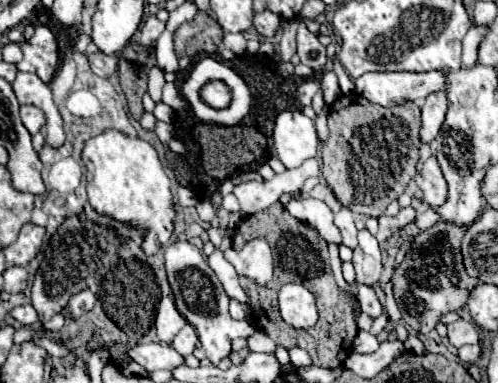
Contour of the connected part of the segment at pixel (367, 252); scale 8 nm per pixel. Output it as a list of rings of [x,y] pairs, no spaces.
[[[365,229],[359,231],[359,245],[353,253],[353,267],[355,267],[355,283],[375,287],[381,279],[381,249],[377,239]]]

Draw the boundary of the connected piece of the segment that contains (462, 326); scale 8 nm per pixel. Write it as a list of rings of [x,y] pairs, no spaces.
[[[457,319],[455,323],[449,325],[447,329],[447,337],[449,337],[449,343],[459,349],[467,343],[479,343],[479,335],[477,335],[477,329],[473,323],[469,321],[463,321],[463,319]]]

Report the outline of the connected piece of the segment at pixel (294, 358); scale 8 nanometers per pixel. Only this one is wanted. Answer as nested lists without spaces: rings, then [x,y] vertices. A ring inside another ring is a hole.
[[[293,347],[293,349],[289,349],[289,355],[291,355],[291,363],[295,367],[311,367],[311,357],[309,357],[307,351]]]

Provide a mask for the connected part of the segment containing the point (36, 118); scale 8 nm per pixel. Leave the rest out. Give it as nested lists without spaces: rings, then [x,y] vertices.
[[[21,105],[19,107],[19,115],[21,115],[21,121],[23,121],[23,125],[27,127],[27,131],[31,135],[39,133],[43,129],[43,125],[45,125],[43,111],[37,109],[37,107],[33,107],[33,105]]]

